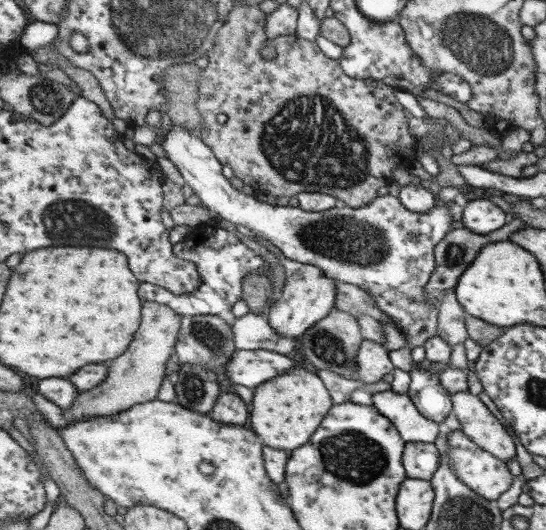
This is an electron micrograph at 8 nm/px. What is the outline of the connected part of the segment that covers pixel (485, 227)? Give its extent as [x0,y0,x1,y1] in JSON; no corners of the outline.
[462,197,506,235]

